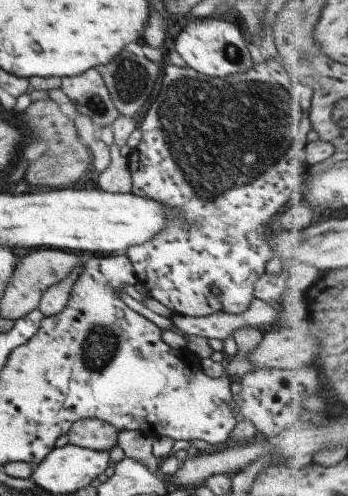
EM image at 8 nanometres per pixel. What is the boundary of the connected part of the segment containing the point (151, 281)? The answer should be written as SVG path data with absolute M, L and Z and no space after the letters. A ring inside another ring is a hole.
M274 56L271 57L271 62L266 62L266 65L253 63L252 69L224 78L209 77L203 75L202 72L196 72L190 67L168 65L164 69L160 94L152 103L148 113L146 113L144 121L140 123L139 130L142 131L142 139L135 149L127 155L127 161L128 171L130 171L132 177L131 193L134 196L147 198L168 207L168 210L166 210L166 217L168 217L166 230L160 230L156 236L142 244L126 248L125 254L134 267L137 281L141 282L150 291L152 298L160 301L164 307L168 307L176 315L204 317L204 315L212 315L212 313L218 312L240 314L246 311L255 298L254 283L264 275L266 263L272 261L277 264L274 250L266 242L268 229L276 226L276 216L286 208L286 203L290 199L294 199L294 195L300 195L300 199L302 199L304 187L306 187L306 173L308 173L308 168L311 167L307 160L307 145L316 136L313 120L311 119L311 109L316 89L303 81L307 70L308 66L296 66L288 59L278 60ZM172 211L184 213L186 215L184 220L178 220L176 216L170 218ZM212 285L218 287L220 294L214 294L210 290Z

